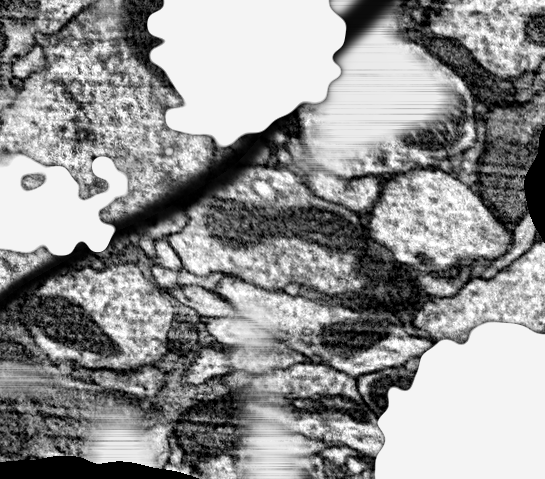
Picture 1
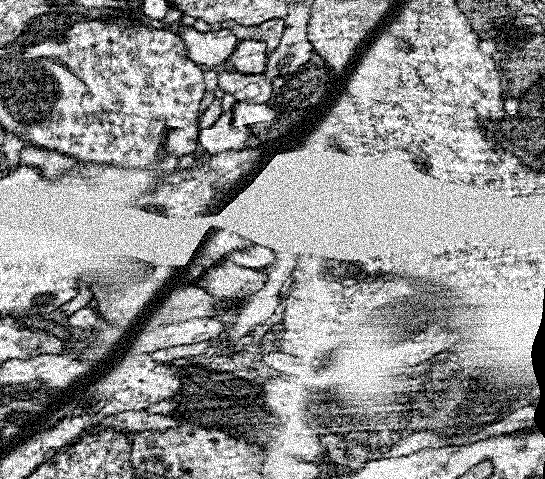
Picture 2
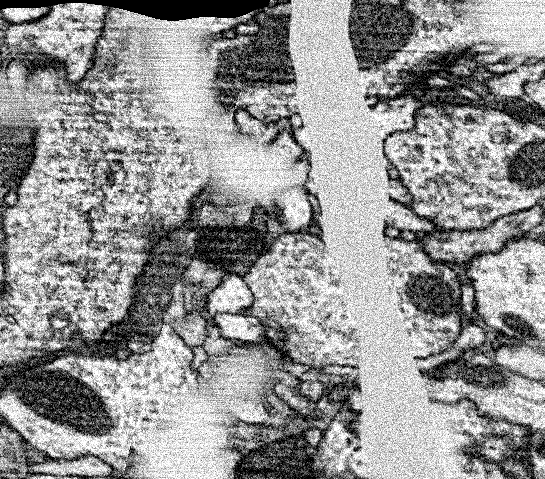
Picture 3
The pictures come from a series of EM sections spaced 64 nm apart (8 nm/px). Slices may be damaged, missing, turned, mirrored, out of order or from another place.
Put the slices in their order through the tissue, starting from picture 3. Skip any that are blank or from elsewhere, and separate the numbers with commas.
3, 2, 1

